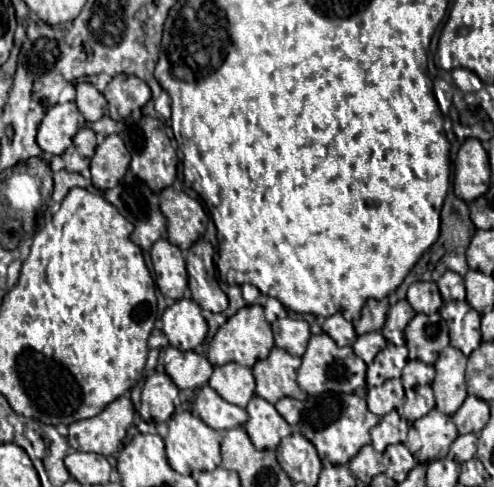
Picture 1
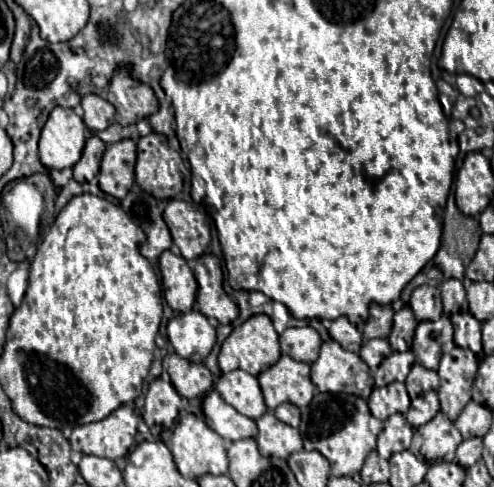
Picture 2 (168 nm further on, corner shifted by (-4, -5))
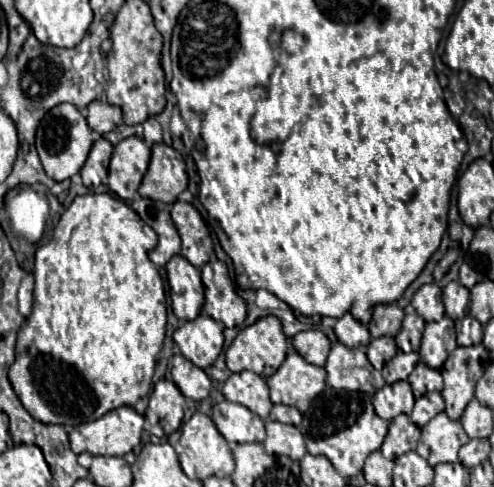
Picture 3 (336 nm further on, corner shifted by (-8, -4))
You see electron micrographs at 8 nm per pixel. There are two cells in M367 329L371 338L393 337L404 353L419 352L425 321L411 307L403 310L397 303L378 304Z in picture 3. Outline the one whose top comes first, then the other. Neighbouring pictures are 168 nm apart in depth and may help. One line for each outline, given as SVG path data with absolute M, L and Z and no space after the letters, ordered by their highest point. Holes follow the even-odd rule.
M397 303L376 305L373 307L373 317L367 326L371 338L396 336L400 332L404 316L405 310Z
M407 307L400 332L393 337L396 346L404 353L411 353L411 351L419 352L424 329L424 319L413 308Z

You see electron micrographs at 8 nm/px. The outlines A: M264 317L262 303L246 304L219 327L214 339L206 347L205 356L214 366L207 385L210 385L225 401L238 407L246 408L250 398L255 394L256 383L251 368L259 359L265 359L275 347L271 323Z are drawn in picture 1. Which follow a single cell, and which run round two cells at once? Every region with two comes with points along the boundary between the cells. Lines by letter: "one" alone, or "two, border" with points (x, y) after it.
A: two, border (214, 366), (233, 361), (251, 367)

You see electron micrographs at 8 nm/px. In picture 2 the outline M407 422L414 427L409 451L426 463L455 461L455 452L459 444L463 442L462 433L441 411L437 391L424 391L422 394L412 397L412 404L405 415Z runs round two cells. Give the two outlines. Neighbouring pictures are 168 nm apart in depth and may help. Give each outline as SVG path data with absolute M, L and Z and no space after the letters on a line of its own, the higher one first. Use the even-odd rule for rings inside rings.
M424 391L422 394L412 397L412 404L405 417L415 429L430 422L438 411L441 411L441 406L437 391Z
M442 411L414 430L409 451L426 463L455 461L455 452L463 442L462 433Z

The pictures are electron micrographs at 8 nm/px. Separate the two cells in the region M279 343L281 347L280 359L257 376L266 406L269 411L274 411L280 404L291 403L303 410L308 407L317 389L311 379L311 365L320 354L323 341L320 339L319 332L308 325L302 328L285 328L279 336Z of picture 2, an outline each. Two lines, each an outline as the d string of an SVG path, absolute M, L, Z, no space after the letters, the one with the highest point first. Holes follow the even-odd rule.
M308 325L302 328L285 328L279 336L279 343L281 355L312 365L320 354L323 341L320 339L319 332Z
M281 355L278 362L269 366L267 370L263 370L263 372L257 376L257 379L269 411L274 411L277 406L283 403L294 404L294 406L303 410L305 407L308 407L317 389L317 386L312 383L311 365L293 360L287 355Z

